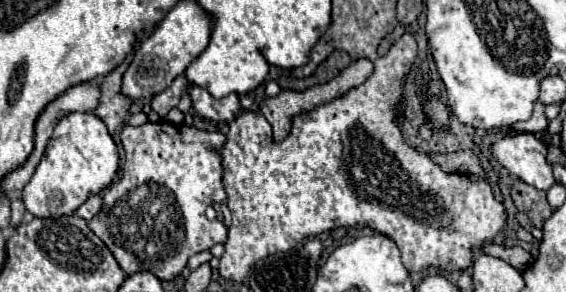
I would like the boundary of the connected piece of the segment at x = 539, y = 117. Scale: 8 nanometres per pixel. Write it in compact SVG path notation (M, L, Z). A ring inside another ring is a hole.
M536 102L536 104L534 104L534 114L532 114L532 118L526 120L526 122L516 122L514 128L516 128L519 133L532 132L532 134L534 134L534 132L542 132L542 130L548 126L544 108L546 108L546 106L544 106L542 102Z

